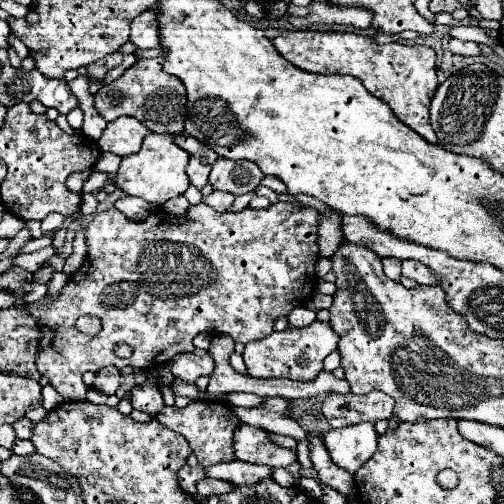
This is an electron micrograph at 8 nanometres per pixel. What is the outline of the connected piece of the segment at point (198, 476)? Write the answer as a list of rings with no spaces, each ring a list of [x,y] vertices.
[[[185,465],[178,472],[179,483],[182,490],[192,496],[196,495],[196,482],[205,478],[206,474],[204,469],[200,466],[189,467]]]

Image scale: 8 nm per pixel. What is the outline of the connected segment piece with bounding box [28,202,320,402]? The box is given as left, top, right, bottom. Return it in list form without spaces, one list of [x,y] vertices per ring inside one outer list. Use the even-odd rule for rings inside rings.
[[[202,202],[192,206],[186,216],[160,212],[144,222],[128,220],[116,208],[96,214],[86,227],[88,260],[92,260],[92,266],[84,266],[64,286],[58,300],[40,300],[38,304],[28,306],[44,334],[36,354],[38,370],[42,376],[50,378],[50,384],[66,402],[86,400],[86,386],[82,382],[84,372],[98,372],[104,366],[132,366],[138,370],[158,368],[180,352],[192,352],[192,340],[200,332],[228,334],[234,342],[242,344],[270,336],[274,332],[274,320],[278,316],[288,316],[292,308],[306,302],[316,288],[318,218],[318,210],[290,202],[276,202],[266,210],[244,208],[242,212],[216,212]],[[84,314],[102,320],[102,330],[96,336],[76,330],[74,322]],[[120,342],[126,342],[134,350],[132,358],[126,358],[126,364],[122,364],[124,358],[114,354],[114,346]]]

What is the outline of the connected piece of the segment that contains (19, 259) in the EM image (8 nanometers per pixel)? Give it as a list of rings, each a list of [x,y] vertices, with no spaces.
[[[46,246],[42,250],[36,250],[36,252],[30,252],[30,254],[18,254],[12,262],[12,266],[22,266],[30,272],[36,272],[48,258],[54,256],[54,248],[52,246]]]

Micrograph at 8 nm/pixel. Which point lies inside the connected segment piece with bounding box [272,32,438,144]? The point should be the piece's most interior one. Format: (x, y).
(404, 76)

